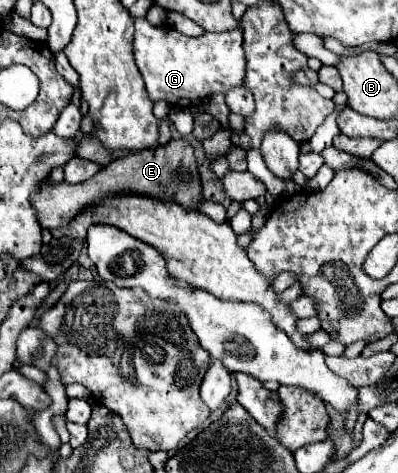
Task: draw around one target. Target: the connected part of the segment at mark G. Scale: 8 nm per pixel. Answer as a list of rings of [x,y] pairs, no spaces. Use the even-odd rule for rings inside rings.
[[[135,19],[135,61],[143,75],[147,95],[151,101],[167,101],[175,107],[197,105],[201,99],[213,93],[227,93],[231,87],[243,85],[245,79],[245,53],[243,53],[243,33],[241,29],[225,33],[203,33],[199,37],[187,37],[173,29],[171,25],[155,27],[147,19]]]

